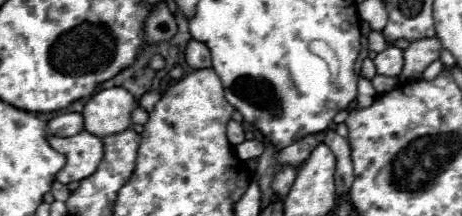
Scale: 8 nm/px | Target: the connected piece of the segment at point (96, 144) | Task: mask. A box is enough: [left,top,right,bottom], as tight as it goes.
[49,131,103,185]

